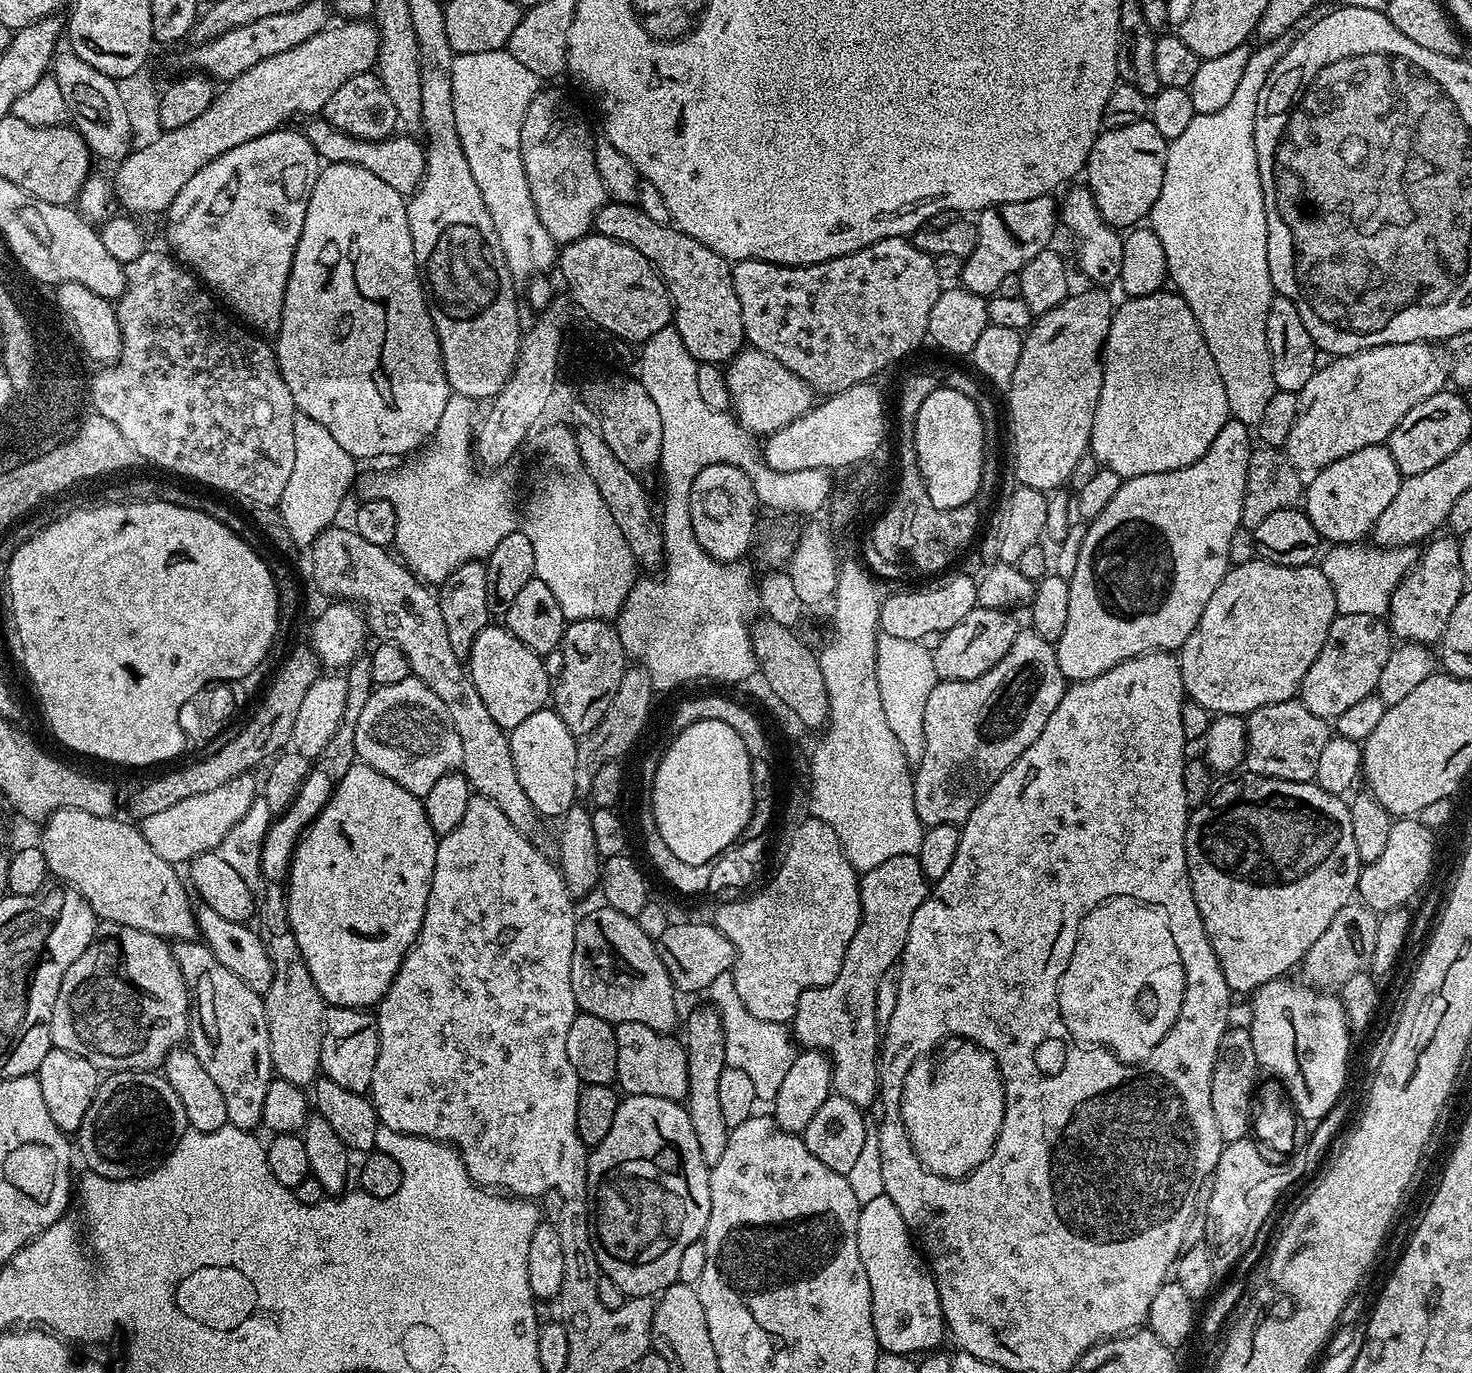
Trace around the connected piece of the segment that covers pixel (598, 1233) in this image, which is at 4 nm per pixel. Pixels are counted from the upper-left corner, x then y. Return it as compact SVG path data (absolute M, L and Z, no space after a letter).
M624 1096L618 1106L618 1114L614 1114L614 1123L610 1126L606 1138L598 1142L591 1149L588 1158L588 1199L590 1201L590 1223L592 1225L592 1249L596 1252L596 1264L601 1273L618 1286L618 1290L624 1292L625 1297L634 1296L655 1297L665 1292L671 1284L680 1279L678 1266L682 1259L682 1253L690 1242L701 1239L704 1227L710 1218L710 1182L708 1174L710 1167L703 1161L698 1141L694 1136L694 1129L688 1117L688 1109L683 1103L667 1100L666 1098L654 1098L653 1096Z

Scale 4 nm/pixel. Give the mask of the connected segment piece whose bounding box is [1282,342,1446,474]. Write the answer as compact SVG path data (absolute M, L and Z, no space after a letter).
M1402 342L1374 346L1349 356L1337 356L1330 366L1323 367L1306 382L1306 386L1298 393L1298 418L1294 418L1294 427L1290 430L1290 438L1286 438L1283 453L1288 461L1301 474L1315 474L1330 462L1338 462L1338 458L1346 458L1346 454L1354 454L1354 450L1362 450L1366 446L1384 444L1388 435L1418 406L1418 402L1426 402L1426 398L1435 392L1445 391L1443 359L1436 357L1436 352L1428 342Z

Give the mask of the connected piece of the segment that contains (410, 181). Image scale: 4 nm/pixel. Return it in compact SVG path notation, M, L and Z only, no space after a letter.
M312 118L303 125L302 131L320 155L321 161L328 164L353 164L362 166L362 170L370 170L377 178L382 178L386 186L398 190L398 194L410 198L420 186L420 179L424 177L424 144L416 141L412 134L393 134L384 140L362 140L342 130L338 130L329 120Z

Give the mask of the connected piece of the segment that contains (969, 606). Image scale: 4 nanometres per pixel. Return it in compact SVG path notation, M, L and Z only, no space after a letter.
M952 576L945 584L940 584L937 588L916 588L913 592L896 592L893 596L885 595L880 612L879 629L888 636L894 638L906 638L907 640L920 640L927 633L949 632L970 610L977 608L976 602L977 581L968 576Z

